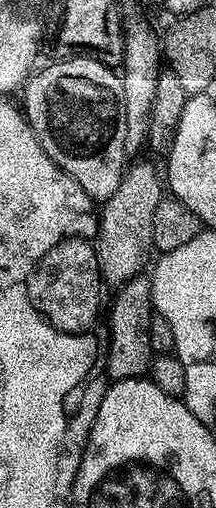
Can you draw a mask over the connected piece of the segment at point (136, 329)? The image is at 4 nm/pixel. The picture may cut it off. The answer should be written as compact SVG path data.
M143 273L117 290L110 307L110 335L106 348L106 373L111 380L141 379L149 372L156 356L148 341L150 316L155 314L150 275Z

